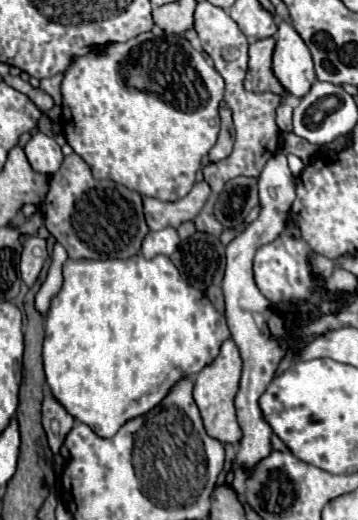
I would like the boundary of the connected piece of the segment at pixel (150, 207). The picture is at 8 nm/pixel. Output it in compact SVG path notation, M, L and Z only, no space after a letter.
M202 180L202 182L196 182L188 192L188 196L180 198L178 202L162 202L156 198L146 198L144 216L146 216L148 228L150 230L162 230L166 226L178 228L182 222L194 220L200 214L208 196L210 196L210 186Z

